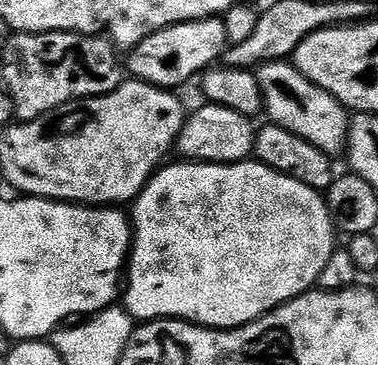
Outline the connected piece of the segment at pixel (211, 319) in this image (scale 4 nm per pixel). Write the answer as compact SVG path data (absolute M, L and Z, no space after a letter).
M251 158L237 164L178 163L168 163L160 167L133 201L133 209L135 208L133 239L129 267L125 272L125 296L127 292L125 309L131 319L135 322L186 320L189 324L202 324L204 328L240 328L260 320L273 309L280 308L282 304L288 304L290 300L295 300L303 293L312 291L318 285L319 276L337 249L335 222L327 208L326 199L320 193Z

